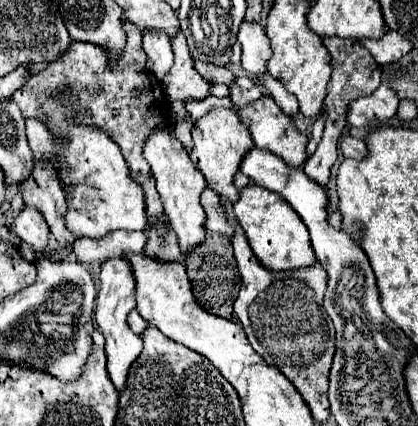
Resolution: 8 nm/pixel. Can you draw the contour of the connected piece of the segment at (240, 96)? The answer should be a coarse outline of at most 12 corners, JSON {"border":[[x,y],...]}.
{"border":[[232,86],[232,102],[238,108],[251,104],[262,93],[258,86],[238,90]]}

